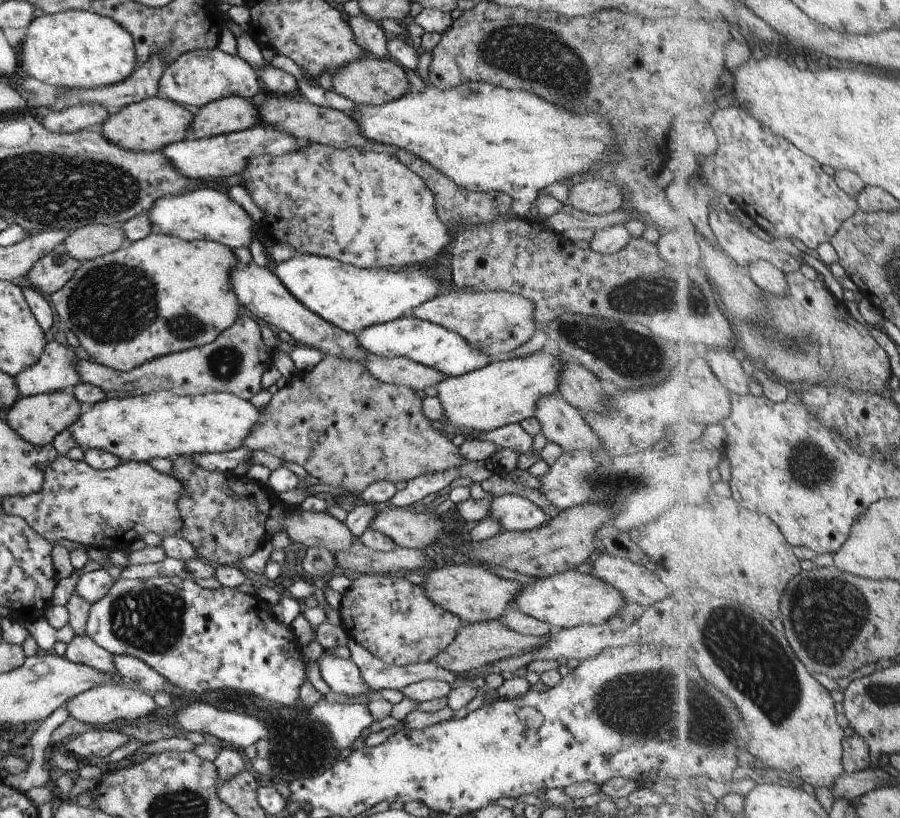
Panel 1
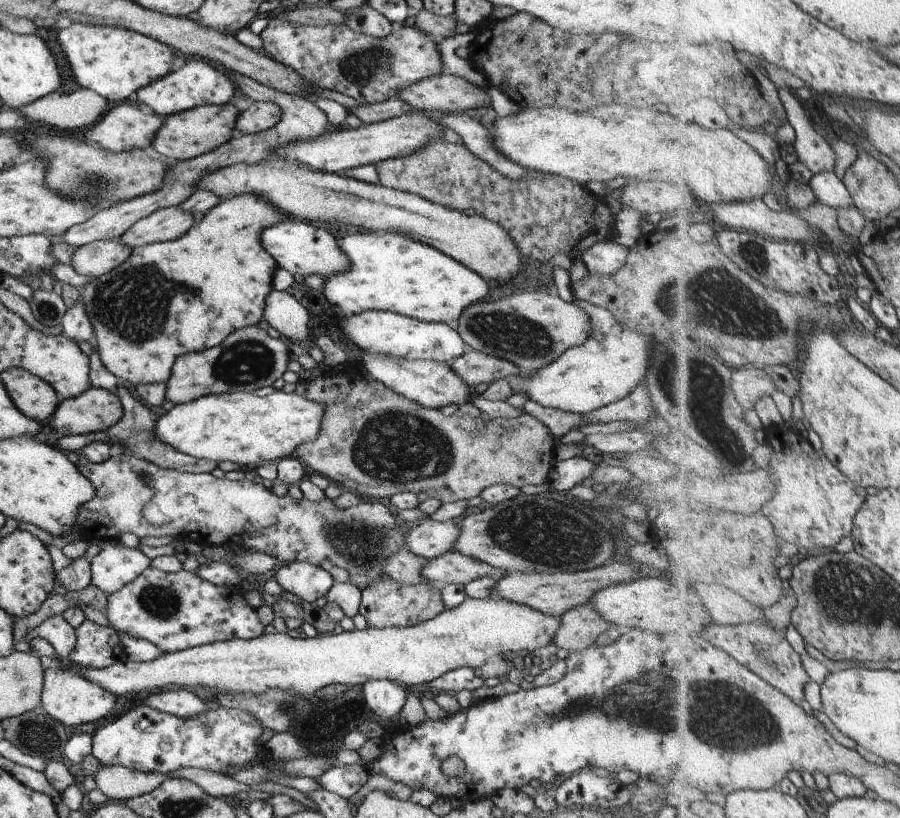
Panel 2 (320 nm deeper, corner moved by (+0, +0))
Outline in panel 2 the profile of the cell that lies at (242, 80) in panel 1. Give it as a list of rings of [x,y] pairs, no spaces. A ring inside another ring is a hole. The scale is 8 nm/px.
[[[187,58],[176,69],[169,71],[160,79],[135,91],[135,98],[147,104],[153,113],[167,117],[175,113],[197,109],[203,106],[224,105],[233,96],[233,82],[215,68],[199,58]],[[230,81],[230,82],[229,82]]]

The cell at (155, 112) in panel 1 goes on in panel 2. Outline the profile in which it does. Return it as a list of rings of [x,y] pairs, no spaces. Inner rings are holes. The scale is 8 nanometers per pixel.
[[[229,102],[222,106],[203,106],[169,115],[164,117],[161,128],[154,135],[151,146],[159,154],[163,154],[171,160],[184,161],[204,155],[231,138],[231,130],[235,129],[234,124],[237,117],[237,109]]]

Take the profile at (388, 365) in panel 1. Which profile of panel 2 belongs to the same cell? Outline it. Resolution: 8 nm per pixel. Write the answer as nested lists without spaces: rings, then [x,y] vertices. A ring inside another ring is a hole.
[[[472,349],[454,358],[450,367],[468,385],[491,384],[496,380],[513,379],[519,375],[518,366],[509,361]]]

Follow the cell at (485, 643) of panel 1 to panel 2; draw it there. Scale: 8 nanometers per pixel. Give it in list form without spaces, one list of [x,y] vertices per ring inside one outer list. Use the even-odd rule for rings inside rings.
[[[589,603],[569,609],[559,618],[560,627],[551,643],[570,652],[587,649],[601,633],[617,628],[604,621]]]

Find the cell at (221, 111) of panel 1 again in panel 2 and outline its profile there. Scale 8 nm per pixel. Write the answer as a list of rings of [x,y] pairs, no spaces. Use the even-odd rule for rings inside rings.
[[[253,101],[245,111],[238,112],[234,128],[241,134],[253,134],[269,130],[279,122],[281,109],[271,101]]]

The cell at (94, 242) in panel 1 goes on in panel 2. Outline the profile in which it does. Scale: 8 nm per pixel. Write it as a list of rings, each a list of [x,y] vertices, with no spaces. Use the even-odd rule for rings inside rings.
[[[163,207],[139,219],[119,238],[128,247],[172,241],[184,235],[197,220],[189,212],[177,207]]]

